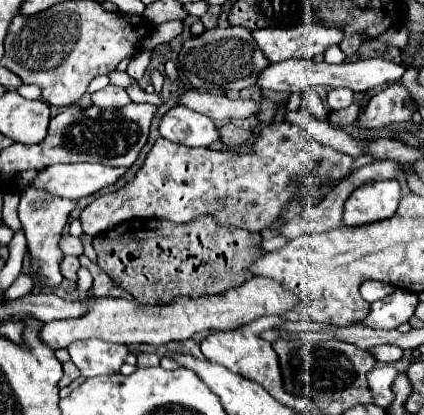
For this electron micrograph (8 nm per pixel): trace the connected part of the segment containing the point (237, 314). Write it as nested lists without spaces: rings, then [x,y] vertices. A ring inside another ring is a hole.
[[[250,278],[248,282],[244,282],[240,288],[232,288],[230,292],[222,294],[222,296],[202,296],[202,298],[180,298],[174,304],[168,306],[142,306],[138,308],[134,302],[124,300],[124,298],[88,298],[88,300],[80,300],[82,304],[88,306],[88,312],[76,320],[54,320],[42,326],[40,330],[40,340],[50,344],[54,350],[58,348],[68,348],[72,342],[76,340],[88,340],[88,338],[100,338],[104,342],[114,342],[114,344],[168,344],[172,340],[180,342],[190,338],[196,332],[202,330],[228,330],[228,328],[236,328],[236,326],[244,326],[260,316],[266,314],[282,314],[286,310],[290,310],[296,304],[298,296],[294,292],[284,290],[278,282],[268,280],[268,278]]]

